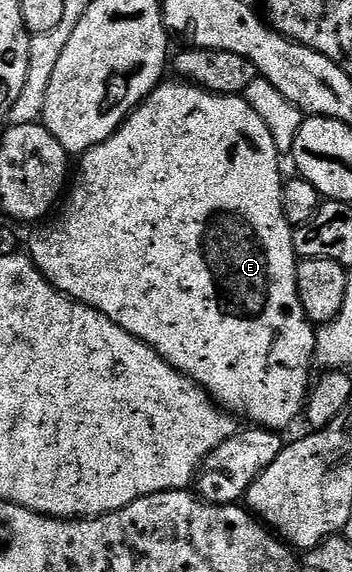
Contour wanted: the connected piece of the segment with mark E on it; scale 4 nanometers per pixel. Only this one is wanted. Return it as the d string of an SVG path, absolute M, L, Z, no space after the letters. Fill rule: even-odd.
M189 82L174 83L178 84L159 84L131 112L113 136L109 136L103 144L97 144L95 148L81 153L79 160L82 161L79 164L77 161L76 175L65 201L66 213L59 220L51 219L42 226L47 228L40 229L31 238L28 255L42 272L42 277L58 292L64 292L74 300L100 310L100 314L112 318L116 326L128 330L128 334L140 338L150 348L155 348L178 372L201 384L215 404L225 408L235 417L247 416L251 425L283 430L282 428L288 427L297 416L299 419L303 415L312 387L310 371L316 368L318 351L316 325L307 317L298 293L300 257L294 251L294 228L284 214L283 157L276 142L272 142L268 126L264 126L264 118L260 118L260 114L256 114L256 110L248 106L245 98L221 96Z

